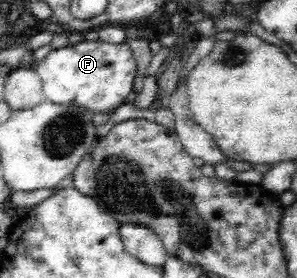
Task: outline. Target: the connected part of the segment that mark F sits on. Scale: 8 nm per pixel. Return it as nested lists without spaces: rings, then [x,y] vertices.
[[[101,39],[53,49],[34,67],[42,80],[44,100],[53,104],[78,105],[103,115],[113,114],[131,94],[136,71],[133,51],[127,42],[109,44]]]

